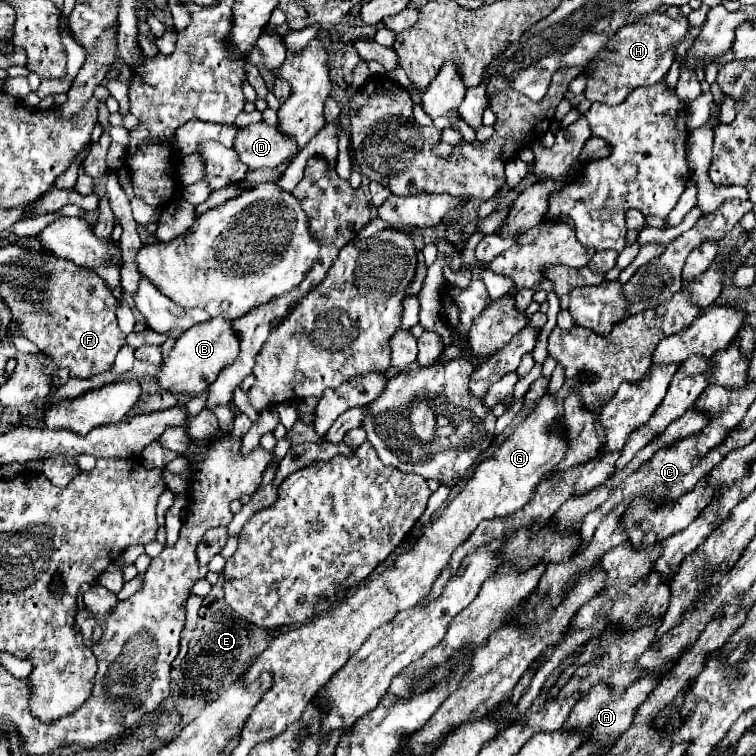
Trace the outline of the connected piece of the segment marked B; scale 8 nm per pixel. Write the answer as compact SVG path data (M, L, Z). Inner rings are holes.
M213 317L205 323L193 325L187 329L175 343L171 355L163 361L159 371L159 385L171 393L191 393L201 395L211 381L215 381L217 373L235 361L239 355L239 333L233 329L233 319L229 317Z

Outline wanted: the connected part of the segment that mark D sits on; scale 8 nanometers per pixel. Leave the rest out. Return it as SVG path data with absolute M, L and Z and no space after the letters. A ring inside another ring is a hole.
M267 123L243 127L235 139L235 149L251 171L275 169L285 161L293 161L299 153L295 137L287 137Z

